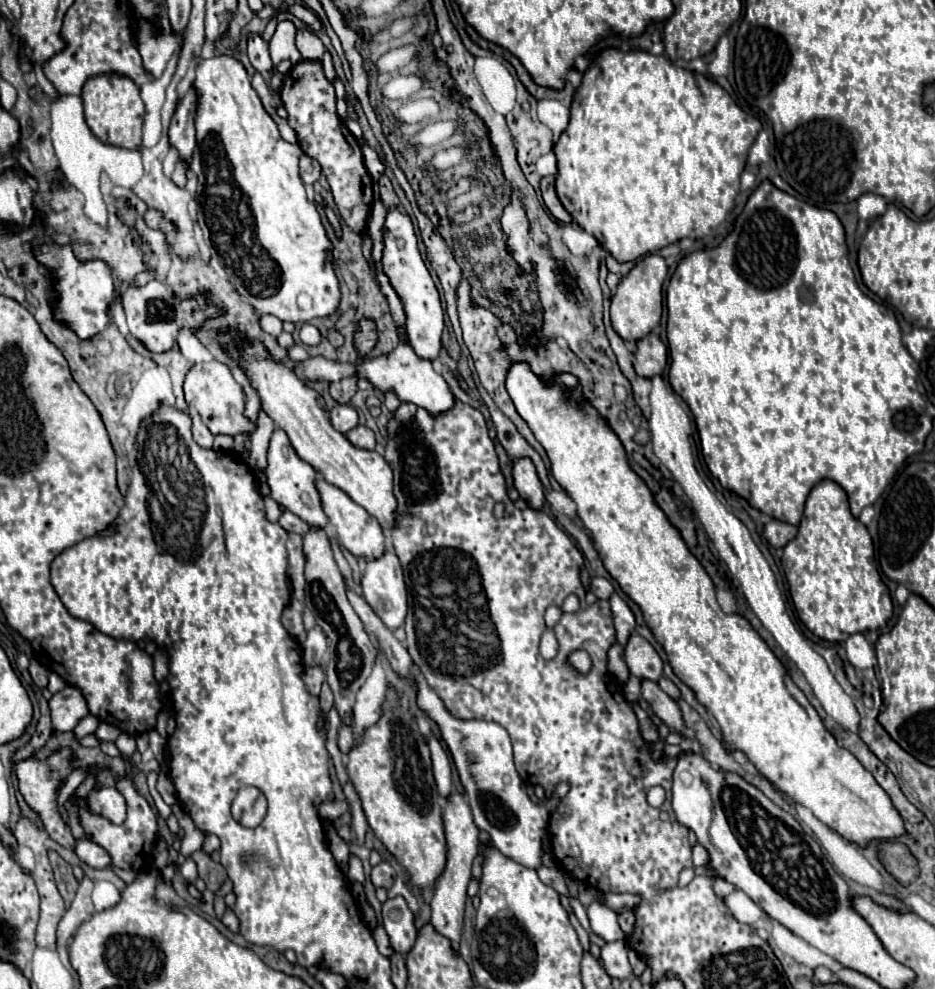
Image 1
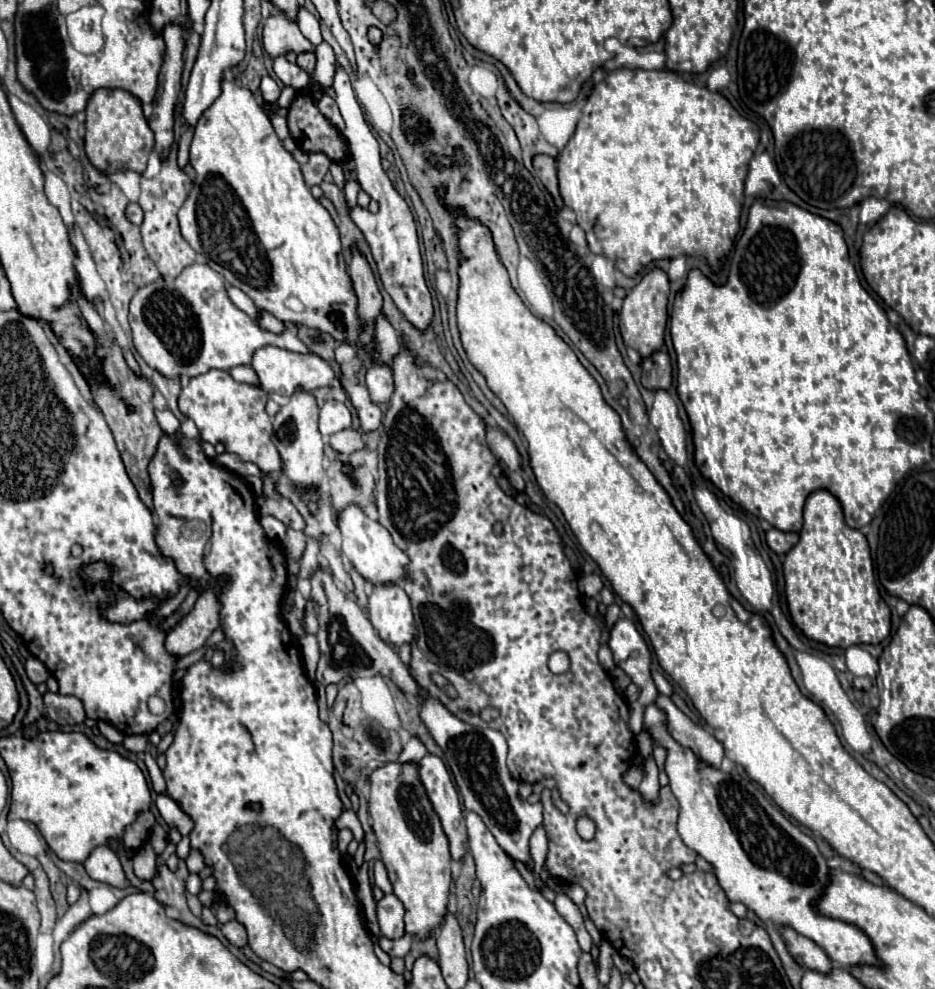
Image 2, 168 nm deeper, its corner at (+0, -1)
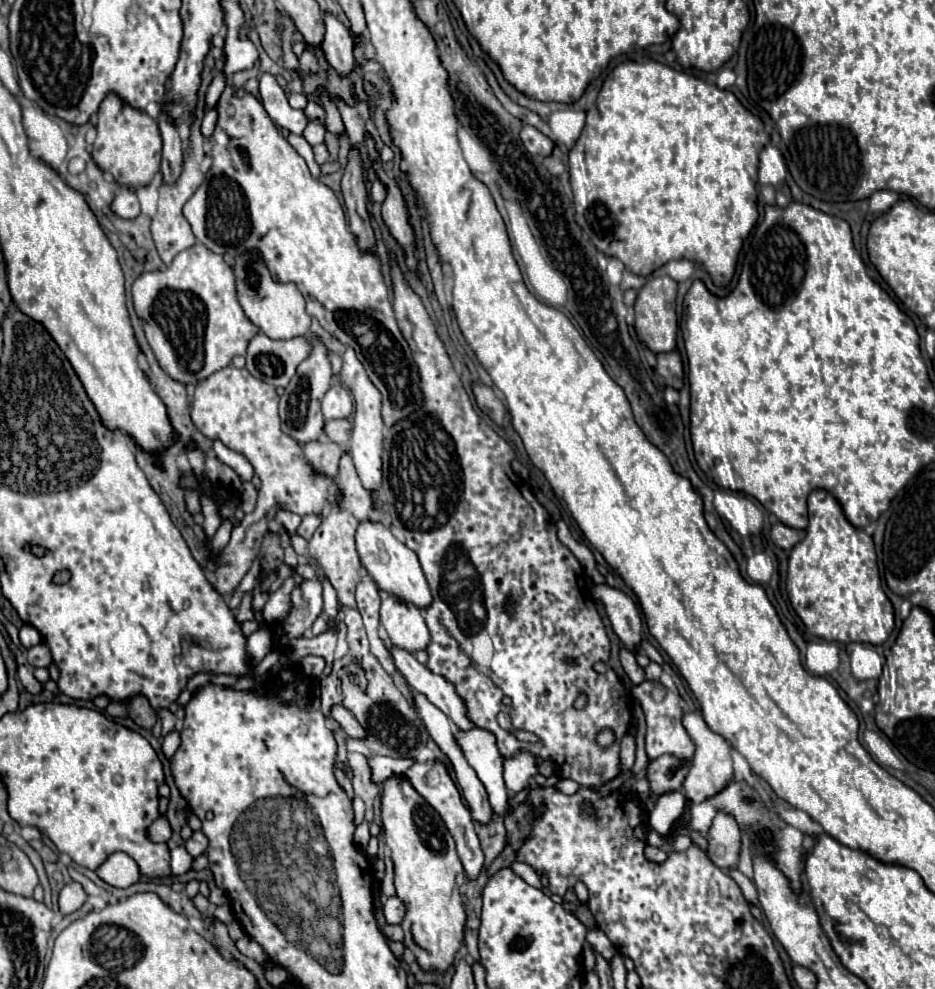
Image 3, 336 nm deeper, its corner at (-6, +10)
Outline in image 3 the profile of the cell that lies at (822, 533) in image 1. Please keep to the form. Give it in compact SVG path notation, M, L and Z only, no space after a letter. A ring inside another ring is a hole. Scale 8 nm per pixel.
M827 490L811 492L807 536L789 554L787 592L807 630L831 642L883 644L895 626L893 604L881 586L873 538L845 518L841 504Z

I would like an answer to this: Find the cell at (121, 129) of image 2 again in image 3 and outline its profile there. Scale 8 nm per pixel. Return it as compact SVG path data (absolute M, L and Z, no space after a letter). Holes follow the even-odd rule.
M111 92L99 106L97 112L97 138L91 152L95 164L111 172L119 184L127 186L141 186L149 184L159 170L161 162L161 132L157 122L147 116L143 110L133 108L115 92Z

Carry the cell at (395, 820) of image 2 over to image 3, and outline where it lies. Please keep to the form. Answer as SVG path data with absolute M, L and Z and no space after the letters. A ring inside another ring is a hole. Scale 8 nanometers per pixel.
M399 774L383 782L381 820L385 842L395 864L395 890L407 906L405 920L401 922L405 932L403 944L417 956L421 968L437 968L443 972L455 962L465 926L461 886L467 876L457 856L455 842L435 808Z

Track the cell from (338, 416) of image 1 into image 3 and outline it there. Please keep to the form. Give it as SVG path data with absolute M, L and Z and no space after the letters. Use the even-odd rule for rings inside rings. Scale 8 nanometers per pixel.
M341 384L331 386L329 392L325 394L325 398L321 400L321 410L323 410L325 420L349 418L353 412L353 400L351 400L349 390Z

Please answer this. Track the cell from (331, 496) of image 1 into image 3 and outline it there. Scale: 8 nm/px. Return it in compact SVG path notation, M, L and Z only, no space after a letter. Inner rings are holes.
M361 520L355 532L355 540L357 540L357 552L361 564L367 568L369 576L377 582L381 590L395 594L405 602L413 602L417 608L427 608L431 604L429 584L425 580L417 554L411 548L407 548L403 542L399 542L383 522Z

